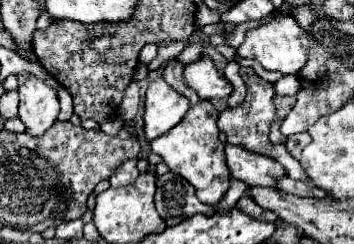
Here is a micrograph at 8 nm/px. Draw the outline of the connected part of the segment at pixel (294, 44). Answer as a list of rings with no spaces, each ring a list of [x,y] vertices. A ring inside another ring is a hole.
[[[277,17],[271,23],[251,29],[243,45],[239,45],[237,55],[243,59],[255,59],[267,71],[281,71],[283,75],[297,75],[305,67],[311,53],[311,47],[307,47],[301,37],[307,37],[307,33],[299,27],[299,23],[295,23],[293,17]]]

